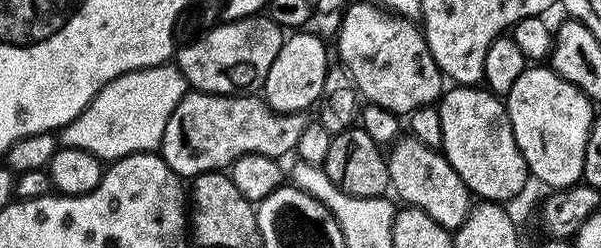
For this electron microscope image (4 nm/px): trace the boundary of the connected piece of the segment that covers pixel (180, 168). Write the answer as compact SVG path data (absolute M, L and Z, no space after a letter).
M190 90L181 98L175 113L171 113L167 121L167 129L161 138L159 154L167 161L172 171L181 176L182 180L193 181L199 174L228 168L241 155L266 155L278 161L284 160L290 153L296 152L299 137L303 137L303 129L307 129L310 122L310 116L303 111L296 111L290 115L278 115L276 111L270 109L264 98L253 93L208 95L205 91Z

